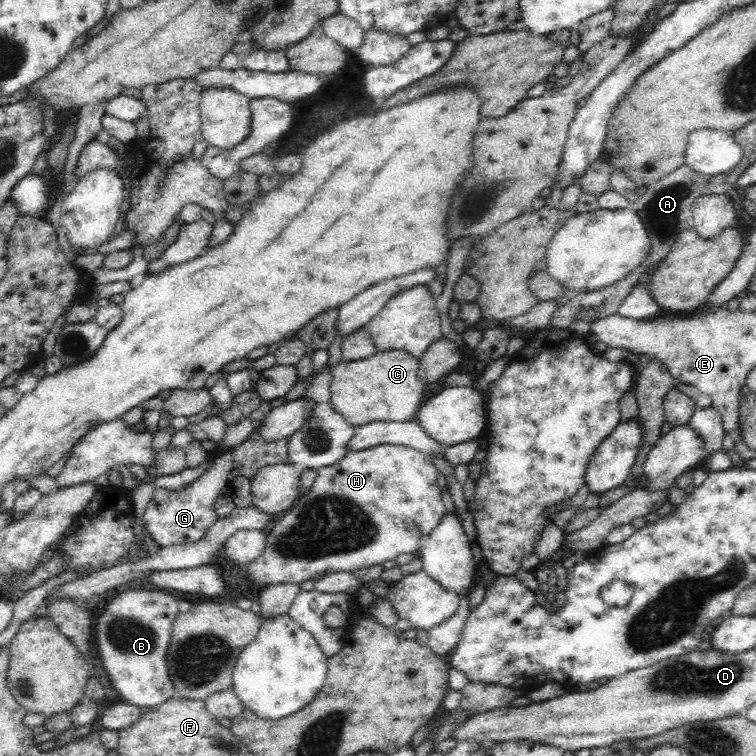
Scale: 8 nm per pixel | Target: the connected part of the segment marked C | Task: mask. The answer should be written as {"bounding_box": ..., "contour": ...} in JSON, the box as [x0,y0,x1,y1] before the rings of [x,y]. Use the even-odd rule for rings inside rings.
{"bounding_box":[331,350,425,427],"contour":[[[405,350],[376,351],[362,360],[340,361],[331,368],[331,405],[357,427],[369,422],[416,420],[425,397],[424,380],[418,377],[420,359]]]}

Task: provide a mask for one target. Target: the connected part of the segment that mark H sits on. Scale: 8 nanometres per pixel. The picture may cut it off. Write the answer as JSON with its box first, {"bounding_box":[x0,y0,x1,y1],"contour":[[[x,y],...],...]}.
{"bounding_box":[240,444,446,586],"contour":[[[380,444],[380,446],[367,448],[361,451],[350,451],[336,464],[317,469],[317,476],[309,492],[302,493],[290,511],[276,516],[275,522],[266,530],[267,546],[263,554],[248,565],[241,565],[240,572],[258,586],[268,586],[280,583],[302,583],[305,580],[316,580],[331,572],[356,572],[369,566],[382,565],[388,560],[393,560],[401,554],[413,554],[421,550],[430,536],[430,533],[440,524],[446,512],[442,496],[443,490],[438,485],[438,470],[432,464],[429,455],[413,448],[402,447],[401,444]]]}

